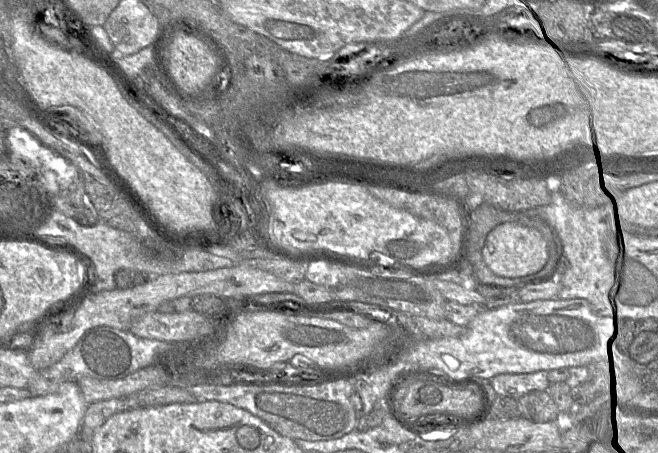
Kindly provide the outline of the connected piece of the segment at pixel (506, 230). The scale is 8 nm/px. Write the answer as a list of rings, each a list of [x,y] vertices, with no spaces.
[[[501,223],[492,229],[481,252],[487,267],[494,274],[505,278],[519,278],[538,273],[547,264],[550,253],[550,245],[541,231],[515,223]]]

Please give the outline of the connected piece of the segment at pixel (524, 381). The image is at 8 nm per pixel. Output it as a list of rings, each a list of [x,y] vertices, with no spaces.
[[[536,371],[521,374],[498,374],[490,379],[490,385],[496,396],[519,398],[532,391],[547,391],[551,385],[548,371]]]

